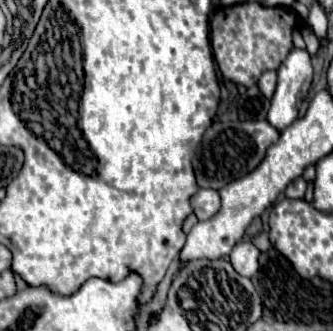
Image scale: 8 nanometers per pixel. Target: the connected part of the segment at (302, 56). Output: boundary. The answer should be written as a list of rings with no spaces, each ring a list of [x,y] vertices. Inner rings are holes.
[[[293,48],[277,70],[277,88],[267,112],[267,120],[271,126],[283,130],[299,116],[299,106],[309,92],[311,80],[313,68],[309,52]]]

